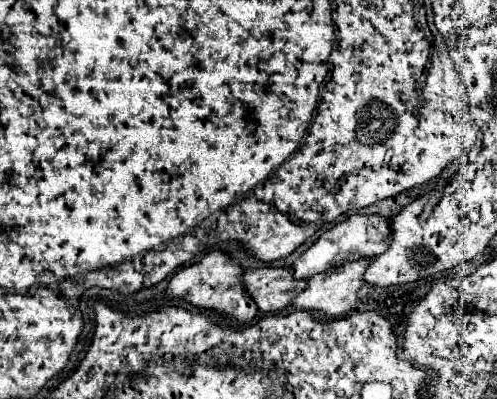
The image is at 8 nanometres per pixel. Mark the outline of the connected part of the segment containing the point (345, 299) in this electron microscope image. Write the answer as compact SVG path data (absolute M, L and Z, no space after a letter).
M357 258L359 262L345 262L345 266L335 266L333 270L325 270L321 274L315 274L311 280L309 280L309 286L293 300L295 302L295 308L301 308L301 310L317 310L317 312L323 312L325 316L331 316L331 318L337 318L337 316L343 316L347 312L351 312L355 308L355 304L359 302L359 290L363 286L367 286L363 274L365 270L369 268L369 262L373 262L373 258Z

